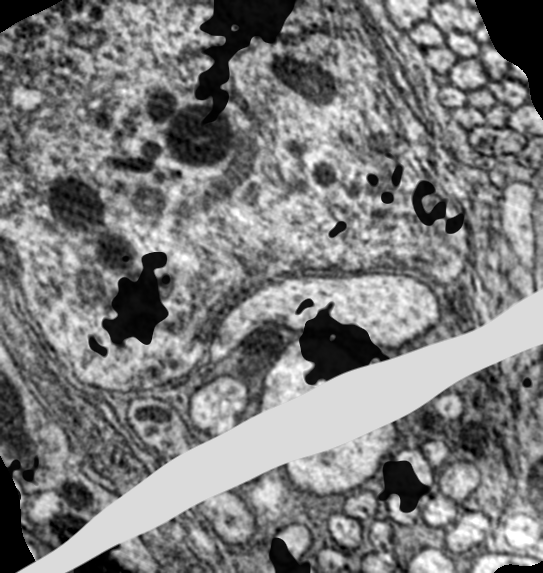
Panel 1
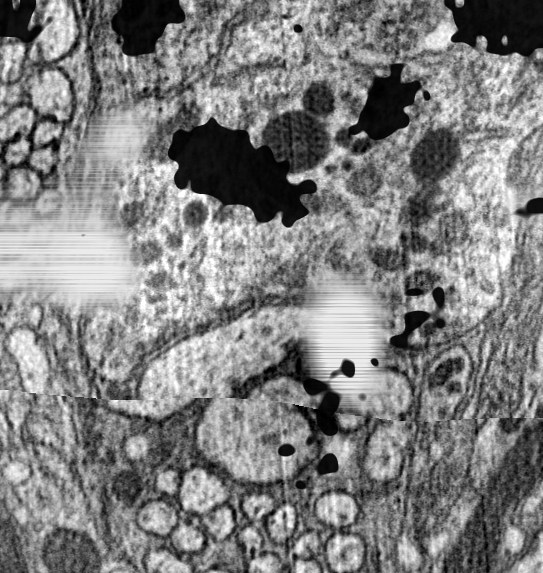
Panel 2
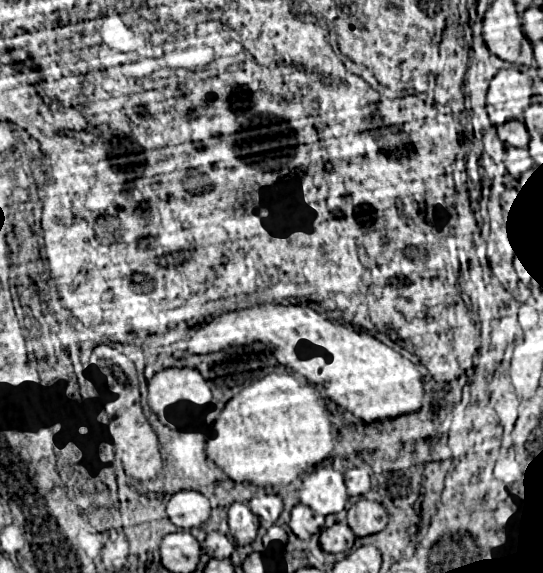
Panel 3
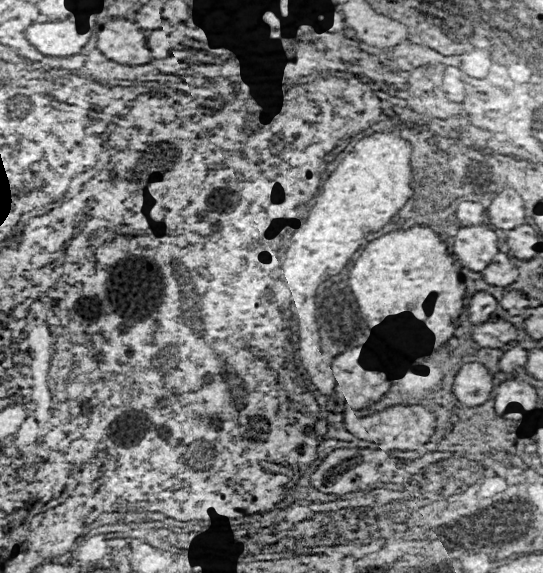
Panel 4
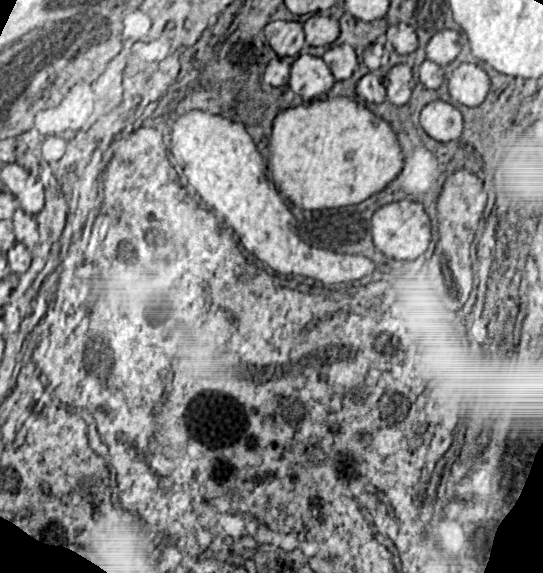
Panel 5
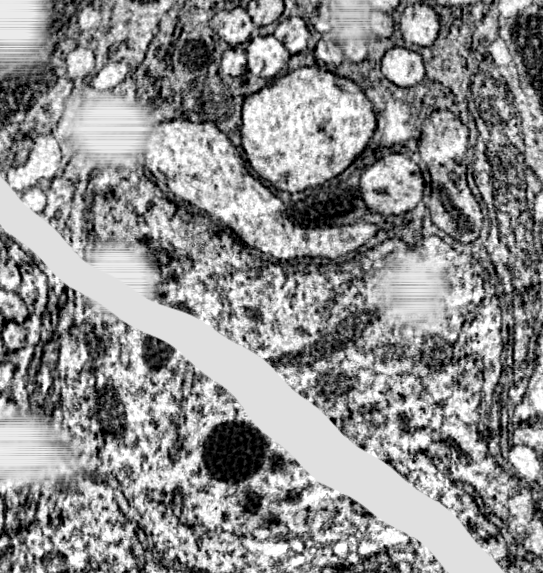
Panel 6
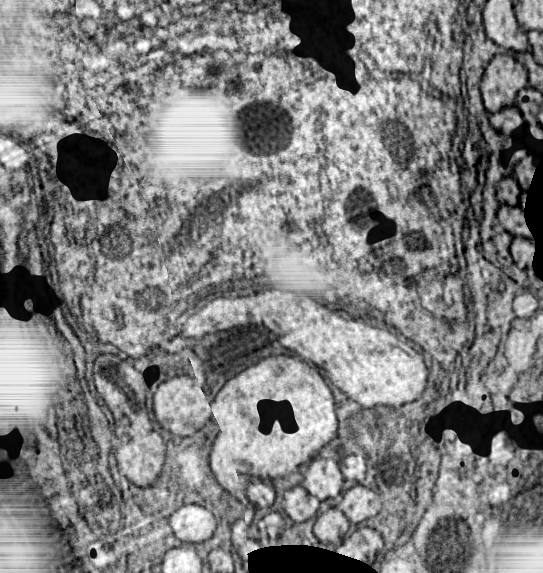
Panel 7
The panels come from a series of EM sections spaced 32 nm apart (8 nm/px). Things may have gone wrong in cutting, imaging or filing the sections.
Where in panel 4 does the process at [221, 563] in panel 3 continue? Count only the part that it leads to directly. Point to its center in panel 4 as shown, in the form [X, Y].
[542, 364]

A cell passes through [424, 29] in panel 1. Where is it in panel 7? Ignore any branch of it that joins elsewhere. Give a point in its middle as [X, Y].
[510, 121]

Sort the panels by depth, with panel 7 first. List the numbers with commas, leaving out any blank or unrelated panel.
7, 6, 5, 4, 3, 2, 1

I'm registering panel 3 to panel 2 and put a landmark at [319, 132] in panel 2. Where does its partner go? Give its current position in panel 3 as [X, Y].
[240, 132]

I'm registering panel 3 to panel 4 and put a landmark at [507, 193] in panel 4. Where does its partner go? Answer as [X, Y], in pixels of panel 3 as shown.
[382, 516]

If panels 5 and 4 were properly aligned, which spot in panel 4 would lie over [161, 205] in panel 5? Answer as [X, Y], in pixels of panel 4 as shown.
[309, 141]

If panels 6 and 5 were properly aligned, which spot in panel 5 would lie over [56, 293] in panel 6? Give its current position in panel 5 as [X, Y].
[73, 227]

